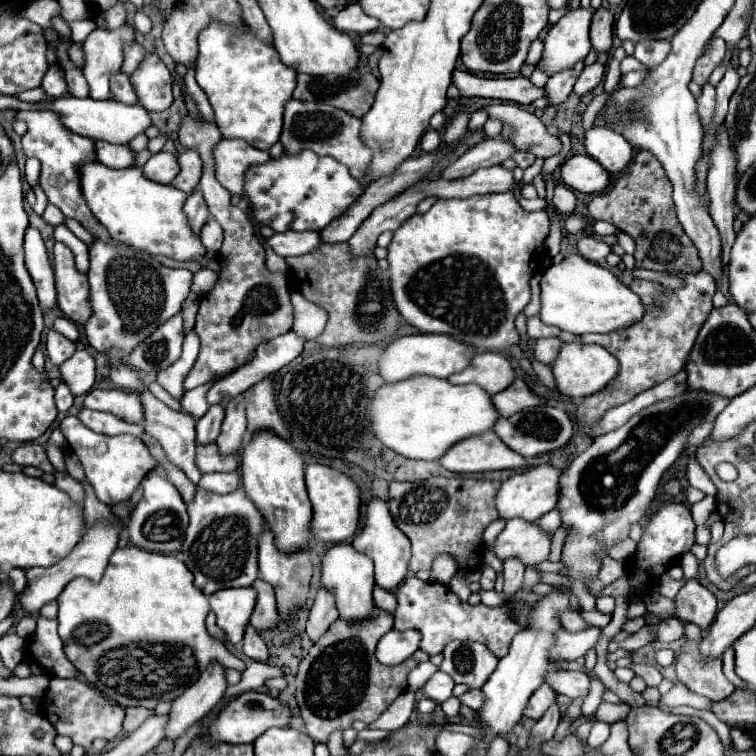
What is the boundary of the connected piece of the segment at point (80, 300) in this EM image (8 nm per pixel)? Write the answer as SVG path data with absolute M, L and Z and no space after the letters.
M55 242L53 248L53 268L59 308L69 320L85 322L87 316L91 316L87 308L87 278L77 272L73 252L61 242Z

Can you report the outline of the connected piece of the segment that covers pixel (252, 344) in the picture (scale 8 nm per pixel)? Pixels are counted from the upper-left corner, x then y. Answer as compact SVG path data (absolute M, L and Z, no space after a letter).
M187 114L177 130L179 142L199 152L203 160L203 174L199 180L199 190L205 196L205 202L209 206L211 216L221 224L223 228L223 248L217 256L221 264L219 280L215 288L201 298L201 306L197 312L197 324L195 332L201 340L201 350L197 356L197 362L185 376L183 388L193 390L213 378L223 378L231 374L231 370L245 364L247 356L261 344L267 342L281 332L289 332L293 326L293 306L289 298L287 288L287 276L283 272L267 272L265 266L265 248L257 240L253 222L249 214L231 204L231 194L215 180L213 162L211 162L211 148L221 138L221 132L215 122L207 122L203 116Z

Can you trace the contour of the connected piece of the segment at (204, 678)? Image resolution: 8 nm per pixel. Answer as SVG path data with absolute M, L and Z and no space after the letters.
M211 664L201 674L201 678L191 688L187 688L187 692L183 692L177 700L171 702L169 720L165 726L165 738L169 738L171 742L177 740L195 722L207 716L215 704L221 702L223 692L227 688L223 676L225 668L219 664Z

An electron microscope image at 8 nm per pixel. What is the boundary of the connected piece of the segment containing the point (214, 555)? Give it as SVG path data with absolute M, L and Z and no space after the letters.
M235 490L235 492L225 494L225 496L217 496L217 494L211 494L211 492L197 492L193 502L187 504L187 512L189 512L191 522L187 526L185 540L183 540L183 556L185 556L185 566L195 576L193 584L205 596L211 596L213 592L223 590L223 588L251 586L253 580L257 580L257 576L259 576L257 536L259 536L259 528L263 528L263 516L253 506L253 502L247 500L241 490Z

